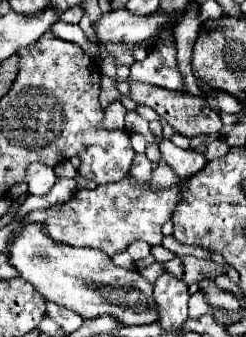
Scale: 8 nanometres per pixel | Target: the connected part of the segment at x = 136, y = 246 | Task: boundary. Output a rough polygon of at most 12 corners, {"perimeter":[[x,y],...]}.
{"perimeter":[[135,241],[127,249],[135,261],[151,253],[147,243]]}

